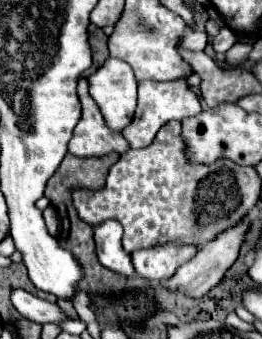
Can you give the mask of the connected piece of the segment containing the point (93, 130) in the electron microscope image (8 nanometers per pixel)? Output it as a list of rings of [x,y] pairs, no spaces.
[[[87,77],[79,79],[77,91],[79,91],[83,115],[69,141],[69,153],[75,157],[101,157],[101,155],[109,155],[113,151],[119,155],[127,153],[129,141],[121,133],[111,131],[107,127],[107,123],[99,111],[99,105],[89,95]]]

